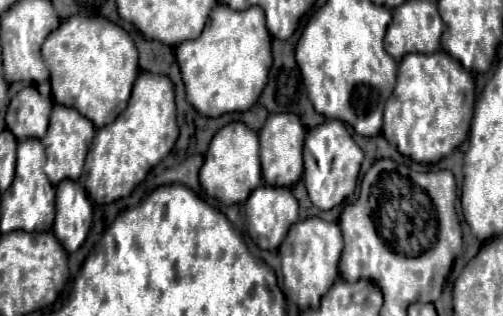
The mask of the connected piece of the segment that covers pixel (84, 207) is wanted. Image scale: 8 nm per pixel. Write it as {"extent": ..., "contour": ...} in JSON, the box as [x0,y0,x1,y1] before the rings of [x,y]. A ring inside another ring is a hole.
{"extent":[54,180,93,252],"contour":[[[75,180],[57,184],[55,206],[54,234],[67,252],[75,252],[85,242],[93,222],[93,206],[83,184]]]}

